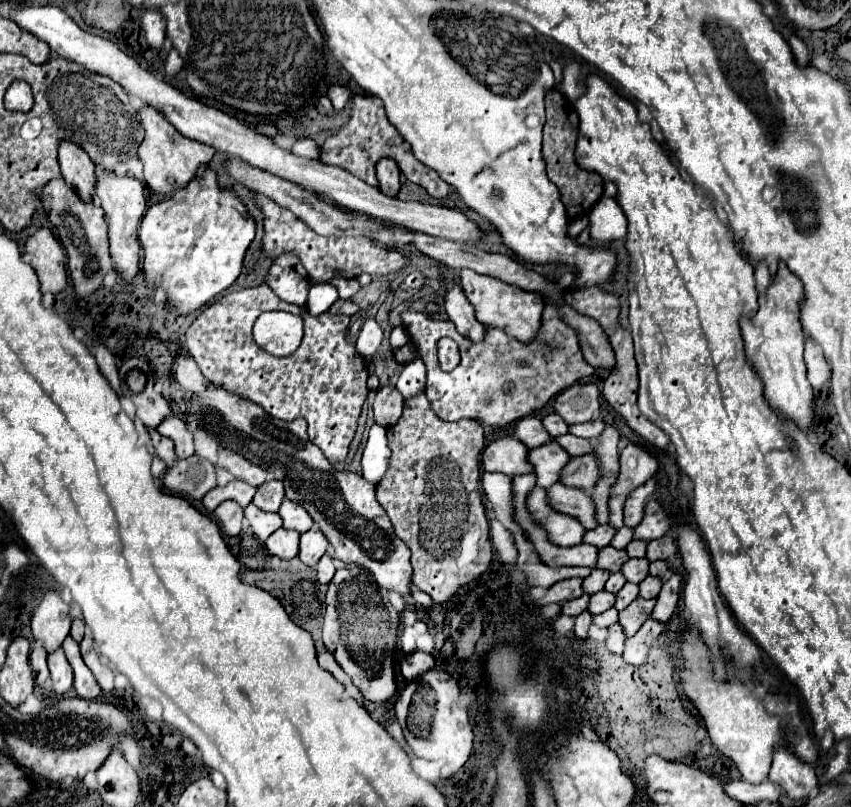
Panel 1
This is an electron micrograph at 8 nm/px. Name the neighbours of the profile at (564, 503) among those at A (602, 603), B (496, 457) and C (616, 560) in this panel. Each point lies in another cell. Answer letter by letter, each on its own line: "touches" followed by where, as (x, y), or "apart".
A: apart
B: apart
C: apart

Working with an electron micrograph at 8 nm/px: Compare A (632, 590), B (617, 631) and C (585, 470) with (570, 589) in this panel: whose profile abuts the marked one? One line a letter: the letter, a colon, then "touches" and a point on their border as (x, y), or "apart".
A: apart
B: apart
C: apart

